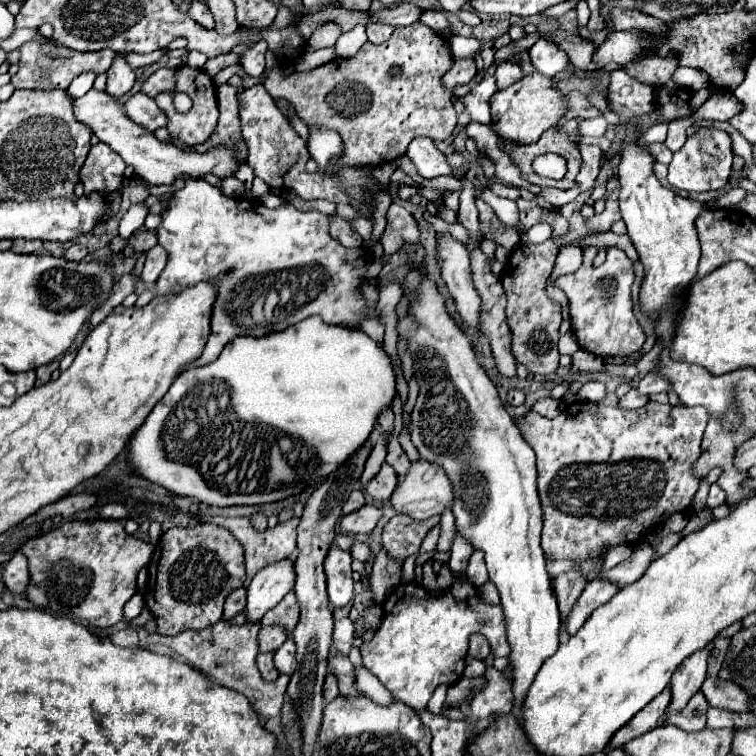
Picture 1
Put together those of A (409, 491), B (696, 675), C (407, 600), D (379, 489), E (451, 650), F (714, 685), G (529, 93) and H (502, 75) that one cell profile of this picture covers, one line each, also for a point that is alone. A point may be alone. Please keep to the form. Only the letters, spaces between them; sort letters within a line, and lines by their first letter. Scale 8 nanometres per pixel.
A
B
C E
D
F
G
H

